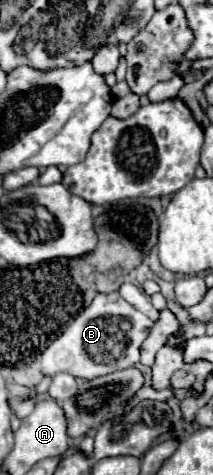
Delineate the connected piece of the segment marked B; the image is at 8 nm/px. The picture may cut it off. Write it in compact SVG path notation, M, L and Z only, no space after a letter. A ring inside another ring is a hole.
M99 293L93 303L41 353L41 371L51 377L57 373L69 373L79 379L93 379L113 373L113 369L135 365L139 361L139 347L151 327L153 321L127 303L119 293Z

